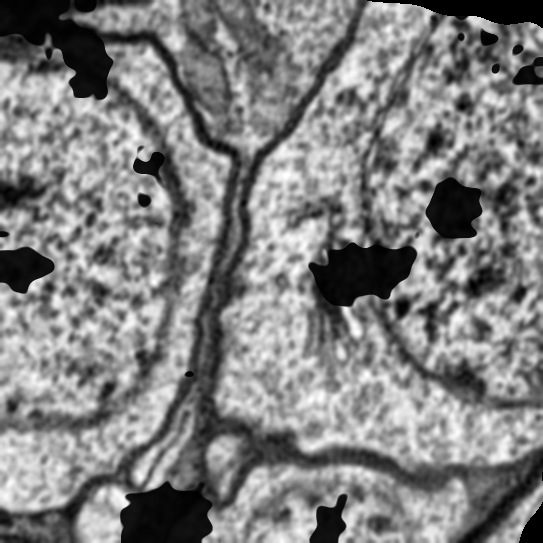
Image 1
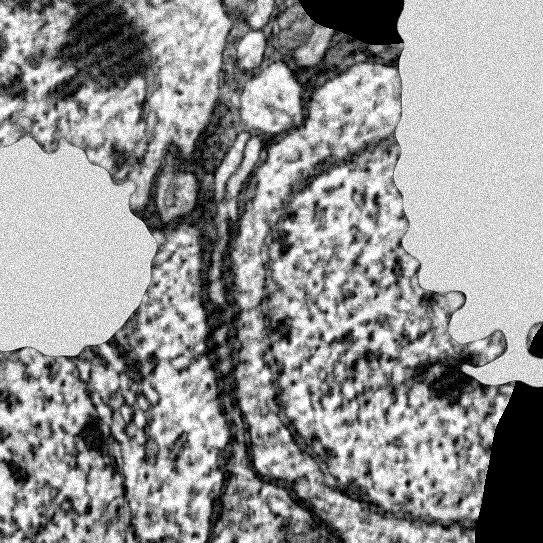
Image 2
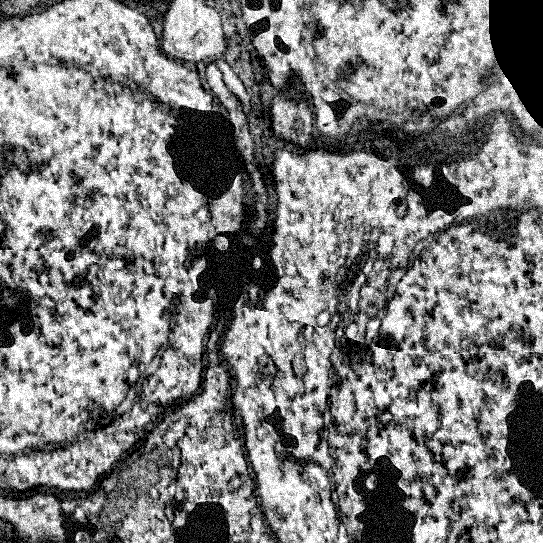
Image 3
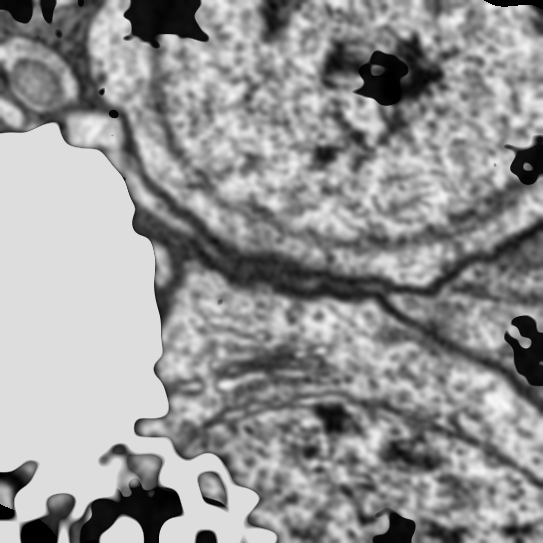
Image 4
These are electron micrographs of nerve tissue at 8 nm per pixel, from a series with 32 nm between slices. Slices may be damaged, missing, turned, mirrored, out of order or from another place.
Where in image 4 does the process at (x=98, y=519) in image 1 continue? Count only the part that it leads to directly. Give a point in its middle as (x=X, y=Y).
(x=97, y=139)

